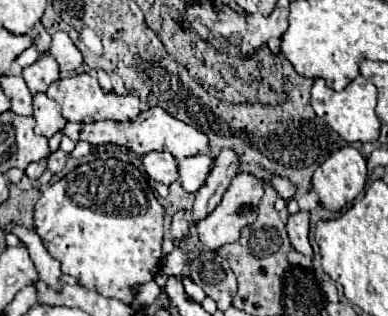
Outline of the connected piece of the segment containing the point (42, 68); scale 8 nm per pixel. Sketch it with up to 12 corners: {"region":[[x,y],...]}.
{"region":[[44,53],[22,71],[30,93],[44,93],[58,79],[58,63]]}

